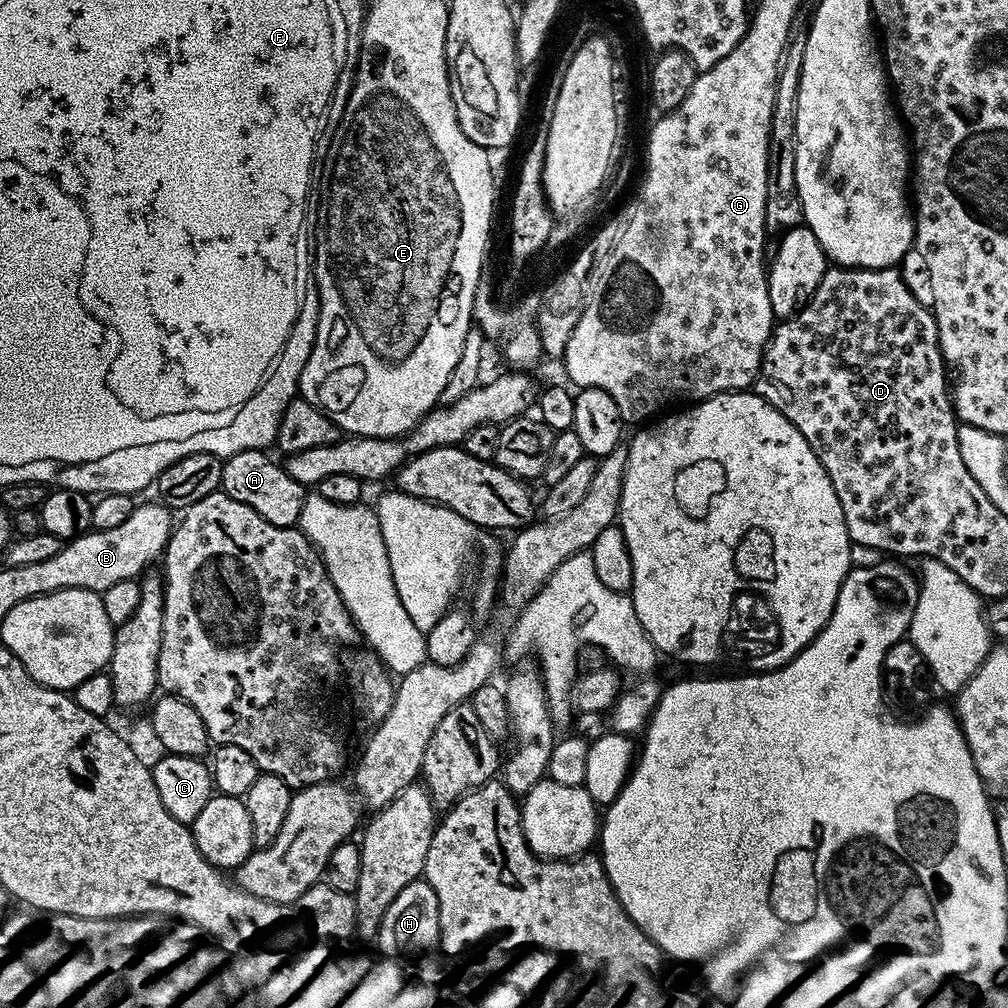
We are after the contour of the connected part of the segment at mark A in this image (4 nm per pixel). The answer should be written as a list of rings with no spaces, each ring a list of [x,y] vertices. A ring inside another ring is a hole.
[[[255,448],[242,450],[238,454],[227,457],[224,460],[220,488],[230,498],[234,498],[234,502],[242,502],[242,506],[250,506],[250,510],[266,518],[266,522],[283,528],[295,528],[300,522],[306,486],[290,478],[283,463],[275,464],[268,455],[267,451]]]

